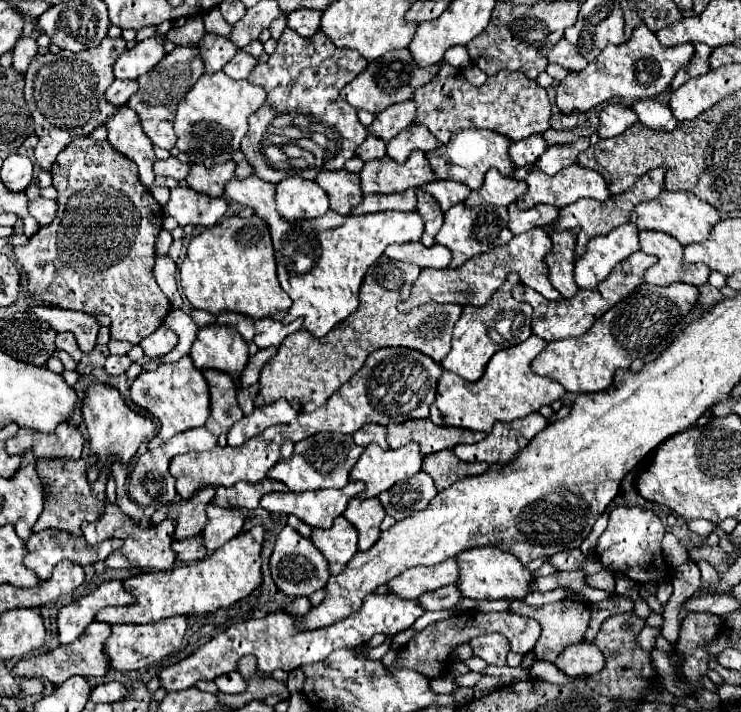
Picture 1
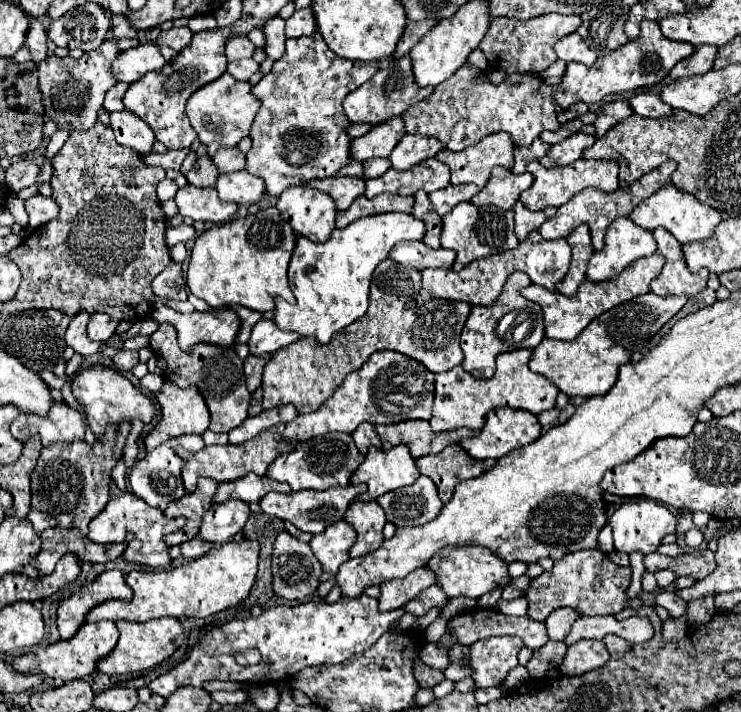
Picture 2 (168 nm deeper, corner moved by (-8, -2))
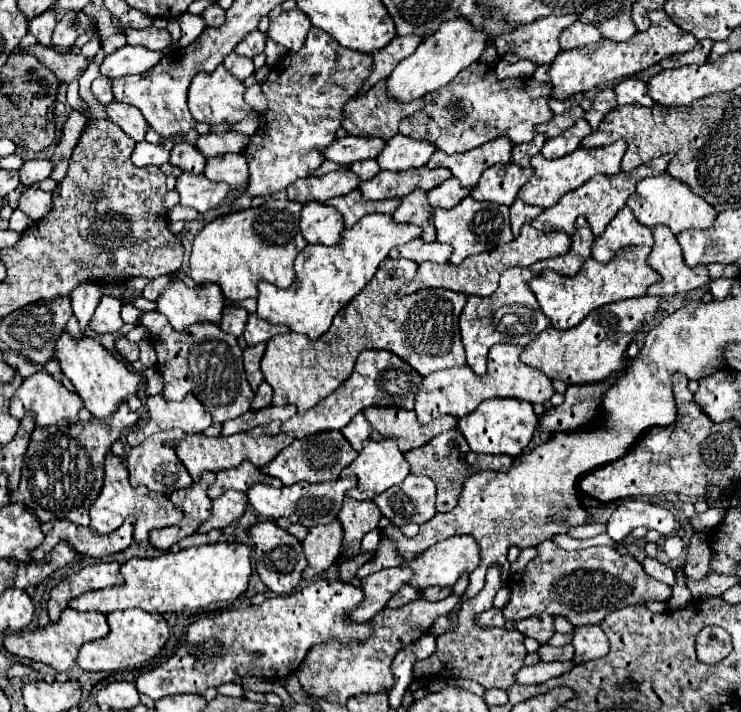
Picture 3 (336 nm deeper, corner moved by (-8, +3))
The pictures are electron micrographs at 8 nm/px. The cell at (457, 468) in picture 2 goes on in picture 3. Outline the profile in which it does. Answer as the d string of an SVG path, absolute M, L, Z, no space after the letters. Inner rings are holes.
M449 430L433 438L433 442L427 442L425 446L411 450L405 454L407 462L411 464L411 474L415 476L429 476L437 484L437 512L449 512L457 504L457 496L463 488L463 480L469 478L475 472L481 470L509 470L513 464L513 458L509 456L493 456L493 454L473 454L469 450L465 438L459 430Z

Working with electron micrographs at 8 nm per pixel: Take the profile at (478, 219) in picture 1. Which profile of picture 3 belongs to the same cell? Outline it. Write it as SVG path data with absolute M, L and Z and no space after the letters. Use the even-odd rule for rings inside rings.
M465 196L463 202L451 210L437 208L433 222L437 228L437 242L445 242L453 246L453 260L449 258L449 262L453 264L461 264L467 256L493 250L513 240L509 226L509 206L501 206L493 202L475 202L471 196Z

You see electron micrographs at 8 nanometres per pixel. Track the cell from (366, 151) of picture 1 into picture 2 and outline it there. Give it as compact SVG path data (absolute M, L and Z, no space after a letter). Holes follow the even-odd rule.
M371 159L369 163L363 163L363 175L361 175L361 179L367 181L367 179L373 179L373 177L379 177L387 169L389 169L389 161L387 159Z

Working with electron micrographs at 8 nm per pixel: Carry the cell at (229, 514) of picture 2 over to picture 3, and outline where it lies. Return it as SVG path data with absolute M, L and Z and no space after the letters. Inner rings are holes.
M227 490L225 494L221 494L219 498L213 500L213 514L209 516L209 520L205 520L199 528L201 534L209 532L209 530L221 530L225 526L229 526L231 522L237 522L243 512L247 508L247 496L243 492L237 490Z

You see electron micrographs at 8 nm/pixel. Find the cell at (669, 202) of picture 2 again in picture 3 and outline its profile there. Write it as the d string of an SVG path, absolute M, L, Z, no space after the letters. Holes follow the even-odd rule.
M663 174L663 176L651 176L651 178L645 178L637 184L637 192L635 196L631 196L627 200L627 206L633 210L635 218L643 224L643 226L657 226L657 224L663 224L667 228L671 228L673 234L679 234L683 230L689 230L689 228L697 228L697 230L705 230L709 226L713 226L715 222L715 208L711 204L707 204L701 196L695 196L691 192L691 188L681 182L681 180L675 180L673 176L669 174Z

